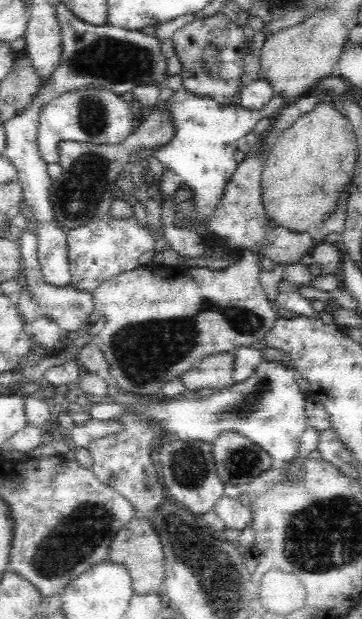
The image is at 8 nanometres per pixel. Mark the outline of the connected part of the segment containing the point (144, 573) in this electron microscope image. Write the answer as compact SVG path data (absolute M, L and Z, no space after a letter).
M134 519L113 538L107 555L109 565L122 566L129 575L134 595L159 595L164 582L163 547L147 520Z

